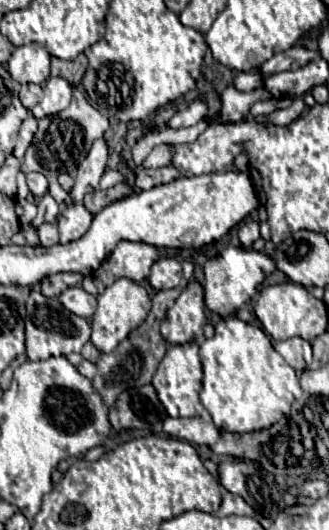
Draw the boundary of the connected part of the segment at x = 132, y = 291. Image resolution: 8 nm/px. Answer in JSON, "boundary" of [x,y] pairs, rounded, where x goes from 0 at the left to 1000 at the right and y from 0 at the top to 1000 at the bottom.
{"boundary":[[[359,526],[334,542],[322,542],[310,557],[298,557],[298,583],[286,591],[286,609],[280,609],[280,647],[310,666],[347,662],[353,651],[444,602],[450,587],[456,587],[456,560],[444,545],[395,526]]]}

